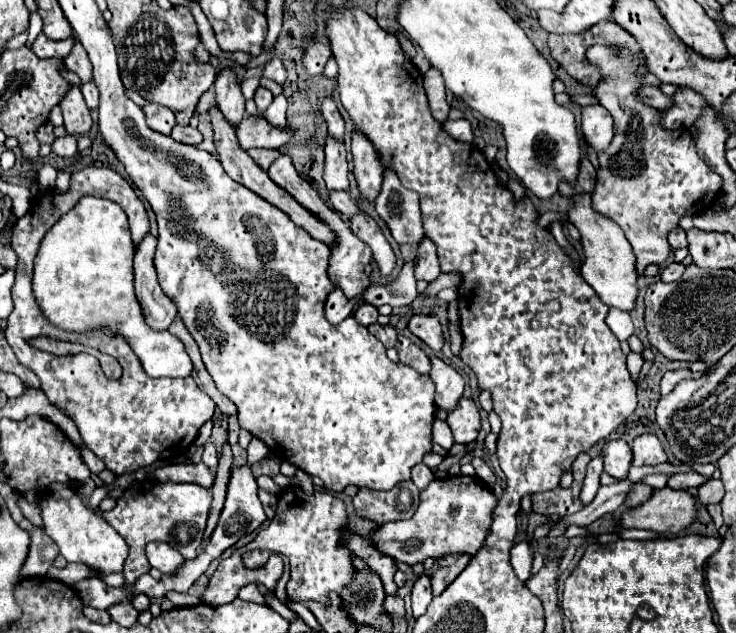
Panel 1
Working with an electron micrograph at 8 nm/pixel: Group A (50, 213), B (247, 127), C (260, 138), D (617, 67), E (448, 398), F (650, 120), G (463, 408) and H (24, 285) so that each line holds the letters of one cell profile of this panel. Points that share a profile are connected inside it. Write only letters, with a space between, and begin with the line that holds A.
A H
B C
D F
E
G

